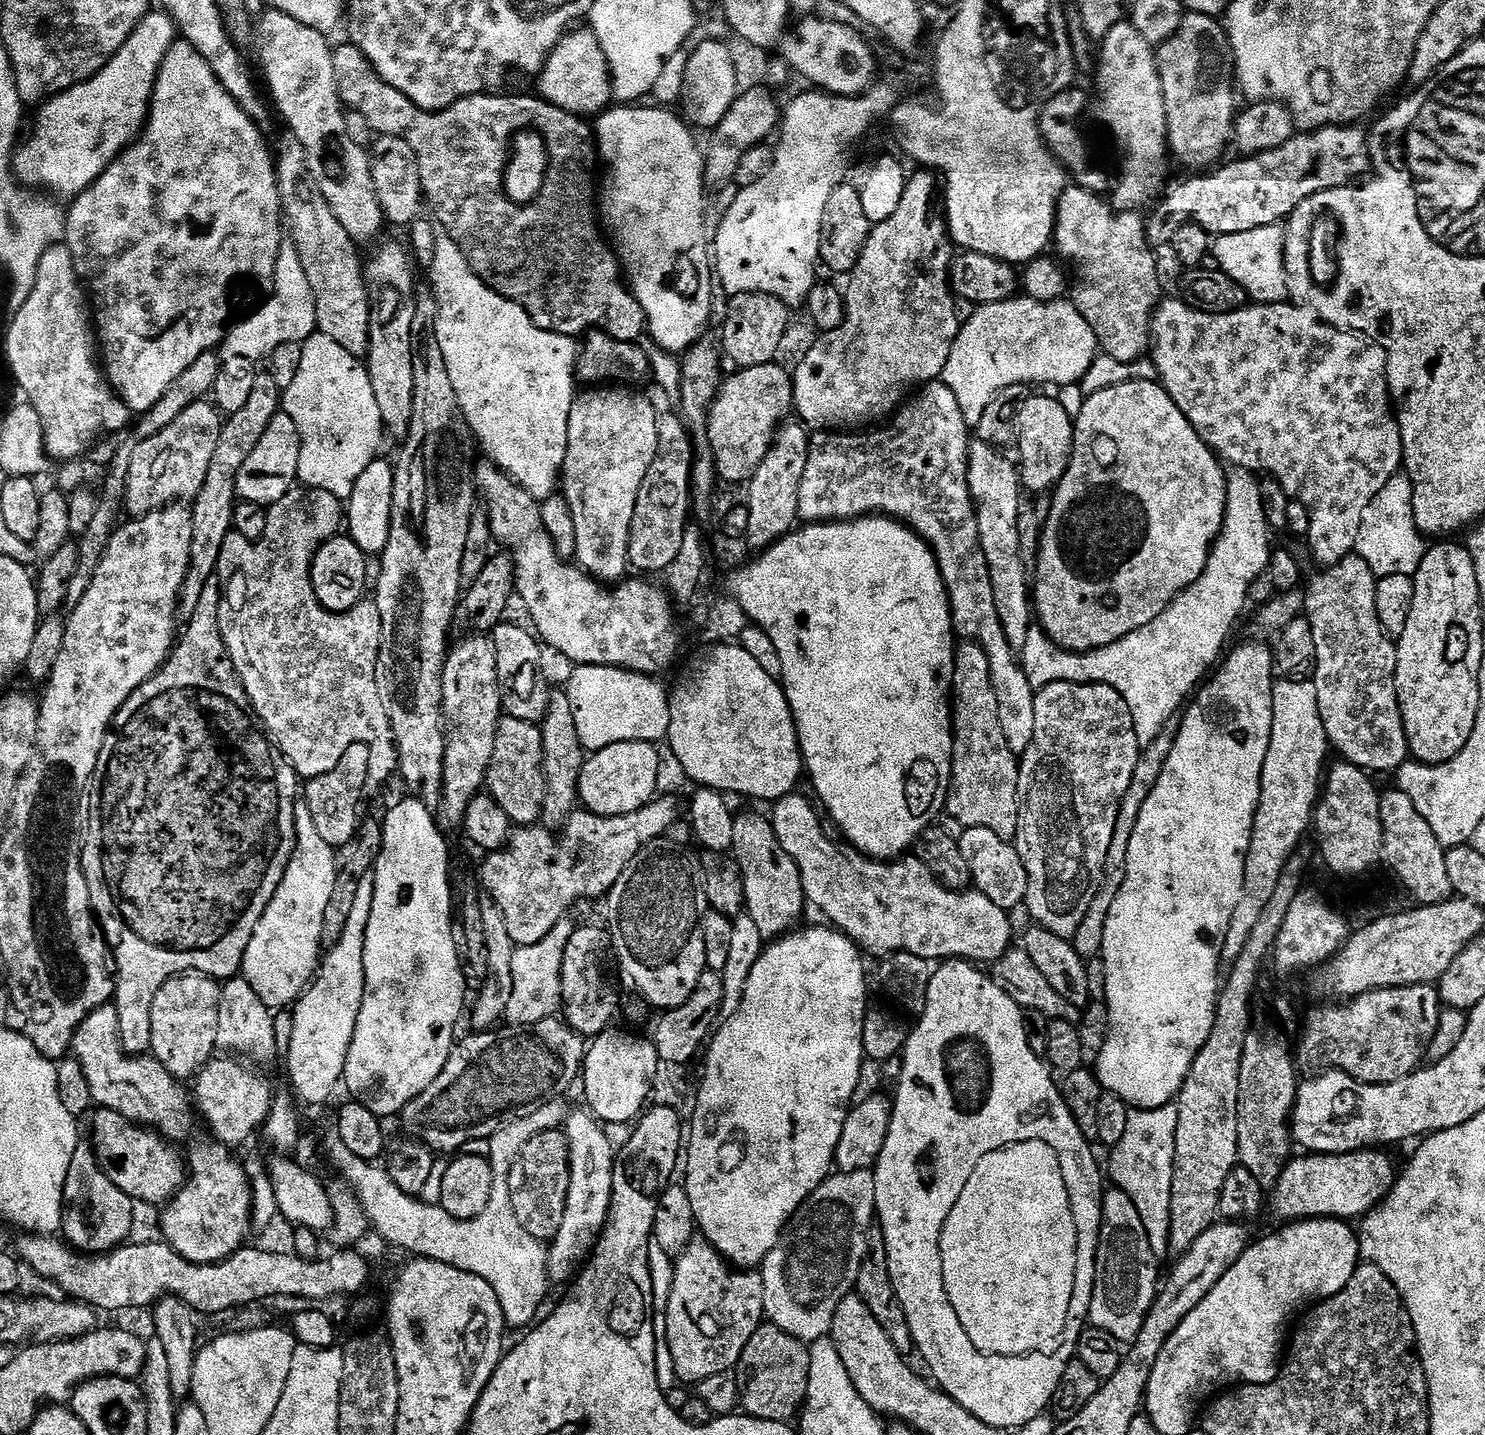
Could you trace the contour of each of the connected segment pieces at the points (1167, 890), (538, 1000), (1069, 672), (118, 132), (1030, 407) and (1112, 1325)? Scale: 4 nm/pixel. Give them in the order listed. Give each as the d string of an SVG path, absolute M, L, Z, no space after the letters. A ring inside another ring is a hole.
M1244 644L1241 648L1234 649L1228 658L1226 656L1223 664L1220 673L1218 670L1211 677L1212 684L1205 683L1199 689L1191 701L1192 709L1190 709L1190 704L1187 711L1183 713L1185 716L1180 724L1180 733L1178 731L1175 733L1170 758L1166 758L1166 766L1162 766L1162 778L1158 778L1158 786L1154 786L1150 798L1146 800L1140 811L1138 826L1134 826L1134 834L1130 838L1130 850L1126 854L1126 878L1106 918L1106 938L1102 942L1106 990L1102 996L1105 1001L1108 1000L1108 1020L1112 1023L1112 1029L1109 1030L1108 1037L1100 1048L1100 1057L1096 1060L1094 1071L1100 1080L1100 1087L1105 1092L1113 1092L1133 1109L1160 1108L1164 1104L1172 1104L1180 1094L1184 1080L1190 1074L1191 1066L1198 1058L1199 1052L1207 1045L1210 1032L1214 1030L1216 1005L1219 1002L1222 987L1220 966L1222 967L1223 944L1226 942L1227 931L1230 930L1234 908L1238 905L1243 892L1243 878L1246 874L1247 854L1251 848L1252 828L1255 826L1256 811L1259 809L1263 763L1266 762L1267 750L1270 749L1271 730L1274 726L1274 698L1272 697L1274 652L1269 645L1267 648L1264 644Z
M565 918L542 938L542 942L534 942L534 946L519 946L511 960L511 976L514 986L507 1003L505 1021L511 1027L528 1027L540 1021L551 1019L562 1008L560 991L562 990L562 966L568 939L572 937L574 924Z
M1232 468L1227 477L1228 497L1224 525L1220 537L1212 545L1206 570L1198 582L1191 584L1165 612L1154 618L1154 622L1093 652L1066 650L1056 644L1043 628L1033 626L1026 638L1026 646L1018 654L1032 688L1039 690L1054 682L1074 682L1105 684L1118 690L1118 694L1122 694L1130 706L1138 742L1142 746L1154 742L1169 727L1172 715L1185 707L1189 697L1213 671L1212 663L1221 659L1220 651L1223 650L1236 619L1243 614L1244 607L1248 604L1252 583L1268 571L1270 529L1262 500L1261 481L1243 468Z
M149 11L140 25L132 31L128 41L120 47L118 54L114 54L114 58L110 58L110 62L106 62L106 66L98 70L98 74L94 74L89 80L83 80L81 84L75 84L70 90L59 92L57 96L39 105L36 129L33 130L28 145L16 156L14 176L21 185L29 189L49 188L53 197L78 197L144 131L144 126L148 123L148 109L152 107L152 91L164 56L178 39L178 29L172 17L167 11L156 11Z
M1033 394L1022 406L1018 421L1019 474L1025 489L1051 493L1068 470L1072 457L1073 417L1052 396Z
M1109 1187L1104 1193L1104 1221L1096 1251L1096 1283L1092 1285L1088 1311L1091 1327L1106 1330L1106 1334L1114 1334L1121 1342L1136 1339L1158 1292L1161 1276L1156 1260L1158 1253L1150 1246L1150 1234L1146 1234L1146 1226L1142 1226L1138 1206L1130 1202L1130 1194L1121 1188Z

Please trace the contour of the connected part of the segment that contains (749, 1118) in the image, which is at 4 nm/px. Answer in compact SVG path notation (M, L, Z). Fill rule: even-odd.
M835 926L824 927L828 928L801 927L786 936L781 936L779 940L771 941L765 947L758 962L754 964L738 1010L715 1029L706 1048L708 1061L704 1064L704 1081L701 1082L700 1093L696 1096L696 1109L692 1112L692 1137L689 1140L687 1137L686 1140L686 1160L688 1156L686 1187L690 1194L690 1206L694 1206L694 1218L699 1235L709 1240L729 1264L740 1270L756 1270L763 1265L764 1259L780 1245L792 1217L808 1200L810 1193L823 1180L827 1180L833 1171L836 1147L838 1140L842 1138L842 1126L853 1107L855 1086L858 1085L859 1072L866 1059L862 1030L870 1005L868 1005L868 976L864 973L865 957L862 955L860 945L855 944L845 932Z

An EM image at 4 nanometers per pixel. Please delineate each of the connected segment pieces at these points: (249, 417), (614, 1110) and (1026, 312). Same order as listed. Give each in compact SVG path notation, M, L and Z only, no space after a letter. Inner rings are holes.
M258 374L254 380L254 391L242 410L231 413L223 421L218 446L214 449L214 459L210 461L210 470L206 473L206 482L202 482L202 490L198 490L195 500L191 501L192 510L192 553L190 566L180 591L181 617L194 614L194 606L198 606L198 598L202 598L202 590L206 590L206 582L217 575L218 558L222 554L222 542L234 530L232 519L238 503L236 483L238 470L242 470L246 458L254 454L254 446L258 446L262 434L266 434L266 426L274 419L282 408L282 390L278 382L270 374Z
M615 1028L601 1032L591 1041L582 1069L582 1085L591 1113L606 1124L633 1121L645 1109L646 1100L653 1093L660 1062L656 1045L649 1037L642 1038Z
M1013 298L981 304L973 312L976 313L969 320L961 323L950 358L946 358L942 377L942 382L954 390L954 398L958 398L958 406L962 406L962 418L966 418L969 426L982 422L986 406L990 406L992 399L1006 386L1068 386L1084 377L1082 388L1089 396L1129 380L1159 379L1151 359L1122 363L1109 356L1098 355L1096 335L1094 330L1090 330L1090 322L1086 322L1076 305L1067 299Z

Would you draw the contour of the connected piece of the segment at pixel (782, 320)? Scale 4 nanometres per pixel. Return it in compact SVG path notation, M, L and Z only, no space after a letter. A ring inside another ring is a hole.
M761 292L738 294L727 301L728 313L724 316L724 344L722 352L736 363L737 369L750 366L771 364L777 359L780 347L784 344L784 335L788 332L789 305L778 298Z

